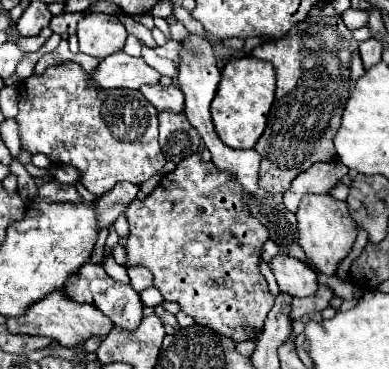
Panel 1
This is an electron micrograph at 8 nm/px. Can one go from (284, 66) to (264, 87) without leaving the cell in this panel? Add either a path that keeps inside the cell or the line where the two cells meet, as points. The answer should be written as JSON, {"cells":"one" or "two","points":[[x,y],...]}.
{"cells":"two","points":[[250,56],[261,59],[261,61],[268,61],[273,65],[276,73],[276,93],[268,116],[267,126],[261,137],[259,137],[254,149]]}

